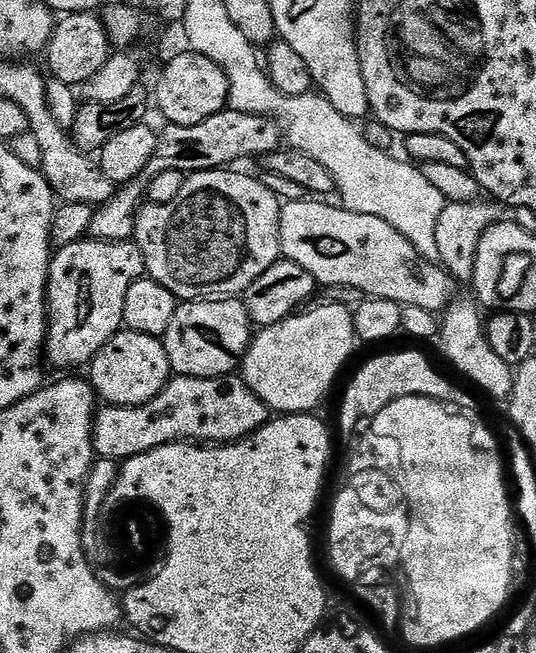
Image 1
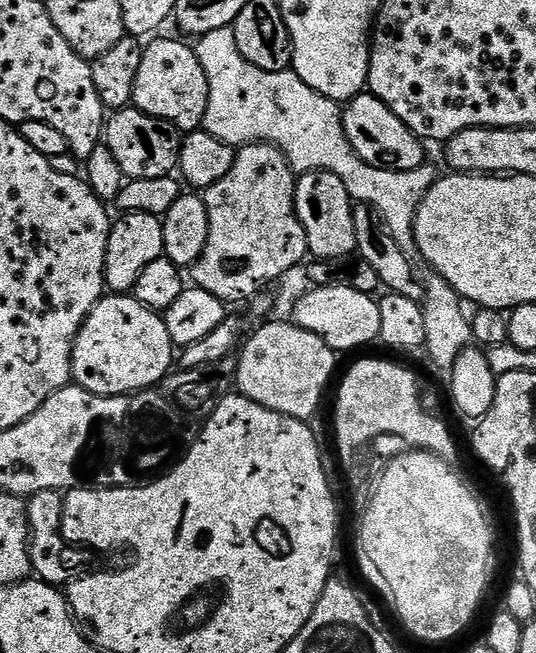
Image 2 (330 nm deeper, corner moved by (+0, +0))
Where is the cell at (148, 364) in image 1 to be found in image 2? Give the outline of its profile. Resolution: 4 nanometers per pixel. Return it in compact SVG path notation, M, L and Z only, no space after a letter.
M108 294L93 306L92 312L80 327L72 347L72 380L87 392L99 396L126 396L143 392L159 385L169 375L174 364L174 345L170 330L166 330L163 315L152 308L142 306L131 294Z

